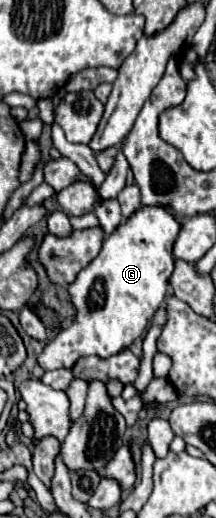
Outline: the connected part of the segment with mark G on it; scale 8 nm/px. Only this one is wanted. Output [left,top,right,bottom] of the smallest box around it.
[38,207,180,371]

